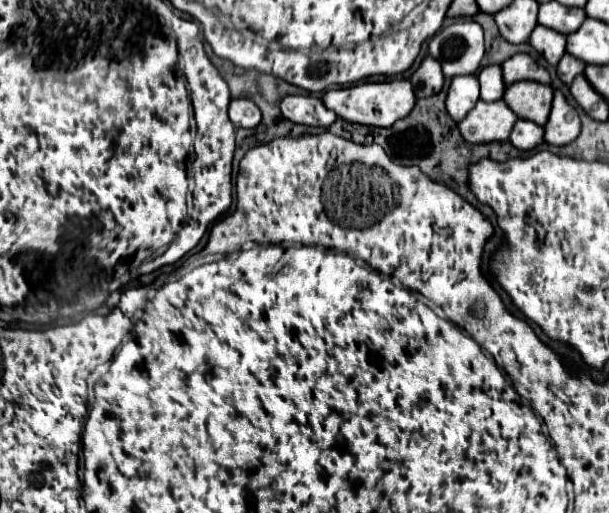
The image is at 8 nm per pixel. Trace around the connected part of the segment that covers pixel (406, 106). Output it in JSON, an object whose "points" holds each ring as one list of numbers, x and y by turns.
{"points":[[394,79,384,83,358,83,352,87,328,91,322,99,324,99,324,105,328,105,328,109,332,109,338,117,350,123,376,125,376,127,392,125,394,121,406,117,416,105,416,93,410,79]]}

